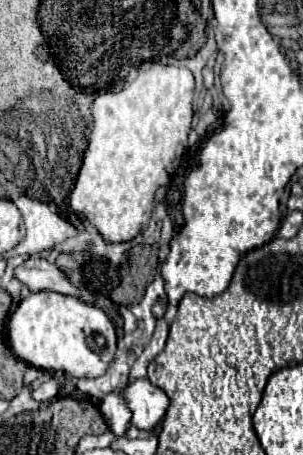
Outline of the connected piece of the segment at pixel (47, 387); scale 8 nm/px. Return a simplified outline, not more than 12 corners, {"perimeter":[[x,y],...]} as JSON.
{"perimeter":[[54,378],[32,392],[38,402],[52,400],[60,390]]}

